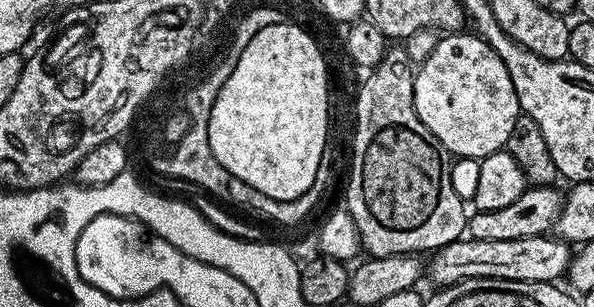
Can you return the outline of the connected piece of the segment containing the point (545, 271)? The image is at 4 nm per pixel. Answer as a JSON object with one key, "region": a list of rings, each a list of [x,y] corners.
{"region":[[[550,235],[528,238],[514,238],[509,241],[482,241],[466,237],[456,240],[448,246],[437,250],[430,258],[431,261],[426,265],[427,280],[436,281],[436,287],[443,289],[452,287],[454,284],[462,282],[462,280],[472,279],[504,279],[504,280],[520,280],[527,283],[549,283],[555,282],[556,278],[563,278],[571,263],[572,249],[564,240]]]}

